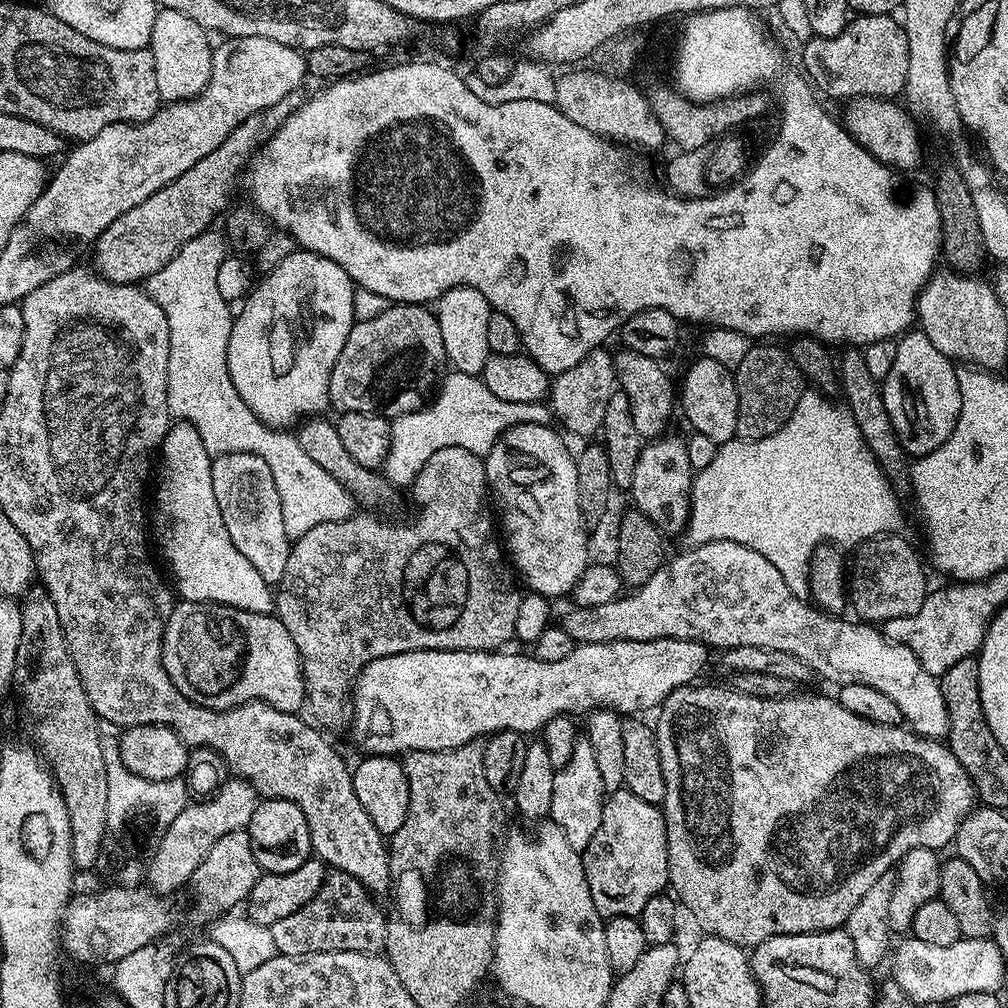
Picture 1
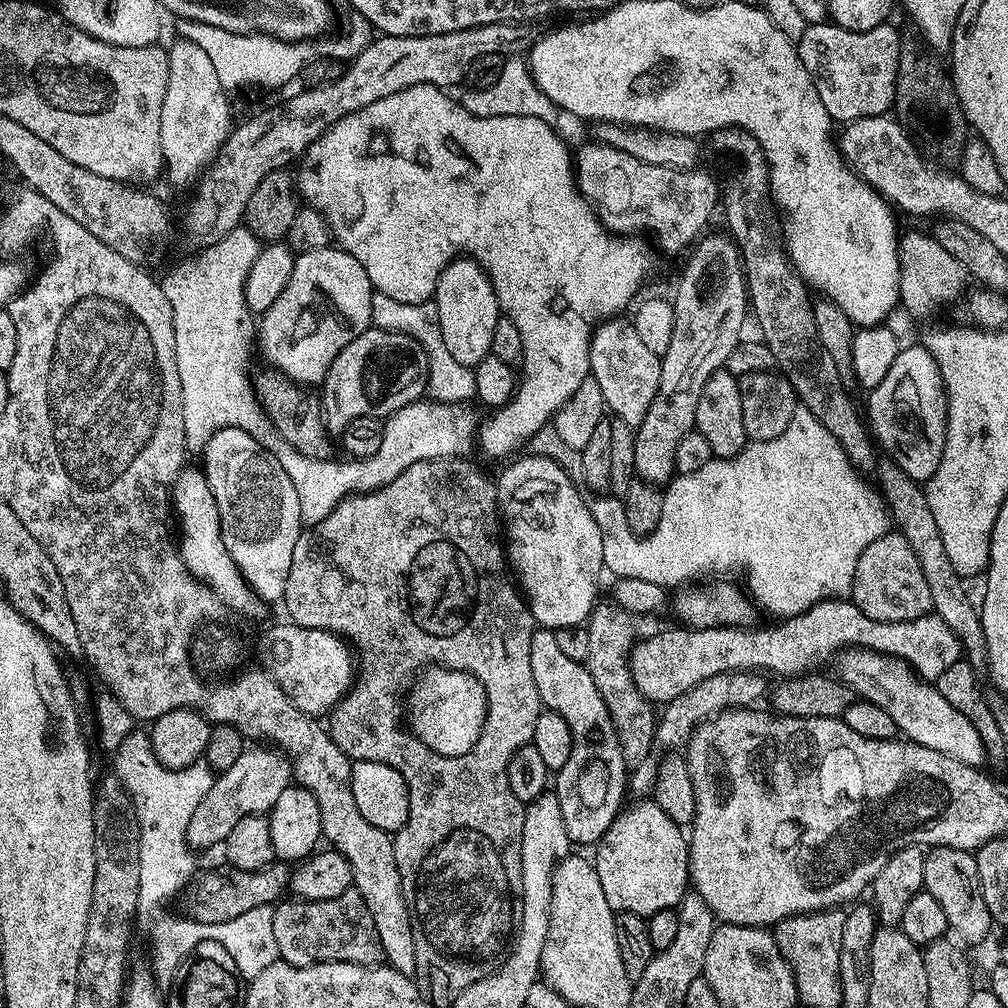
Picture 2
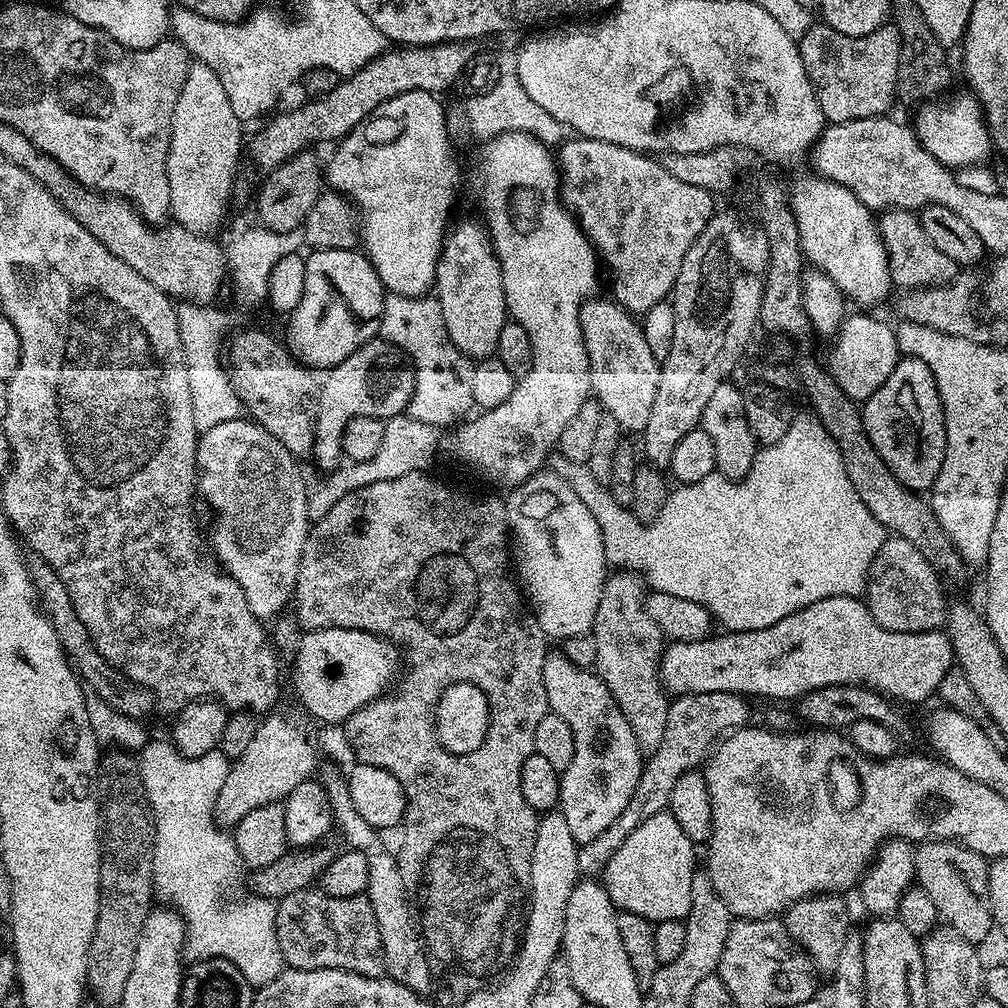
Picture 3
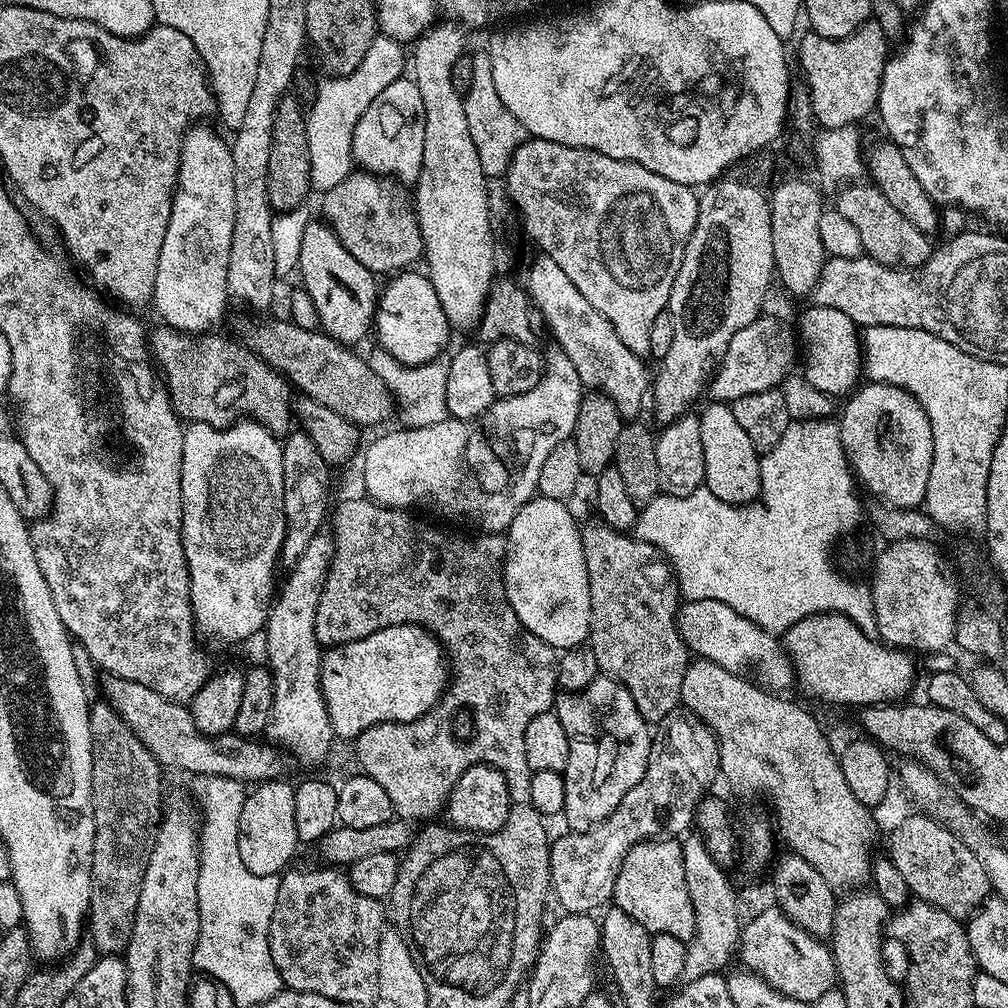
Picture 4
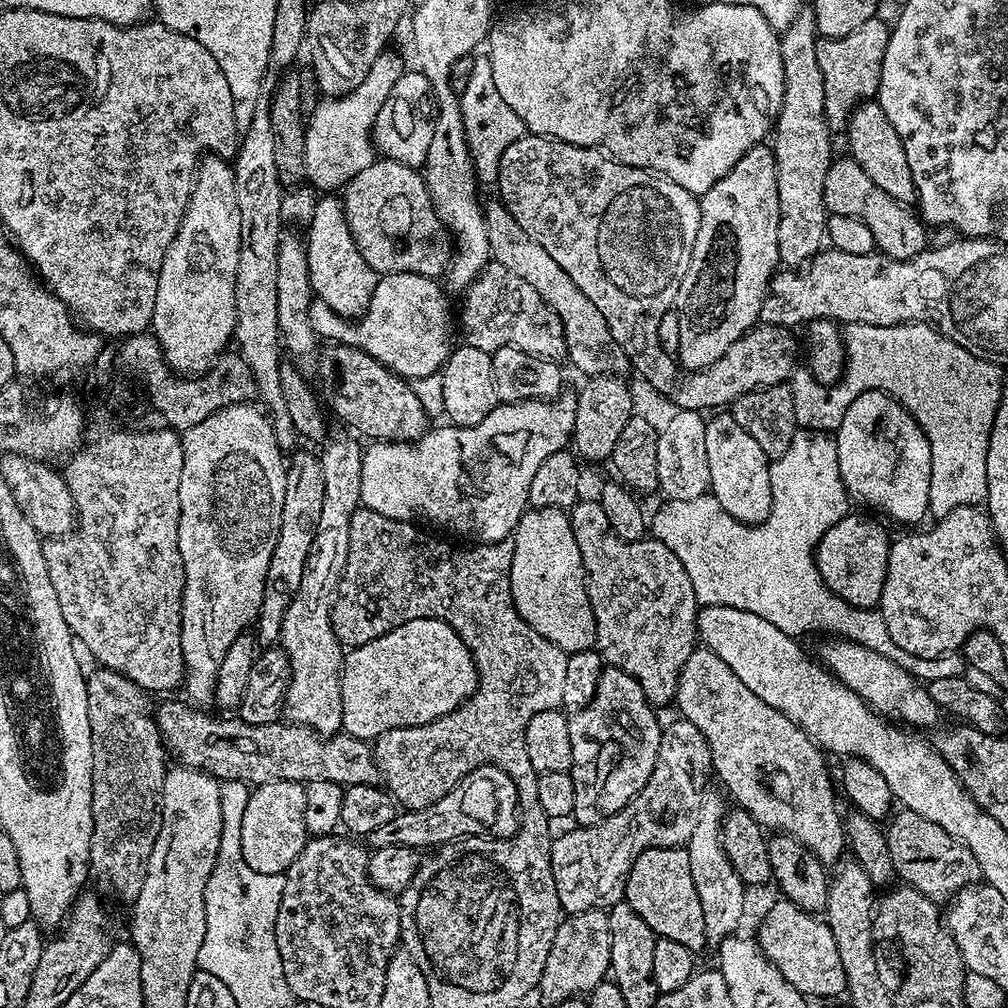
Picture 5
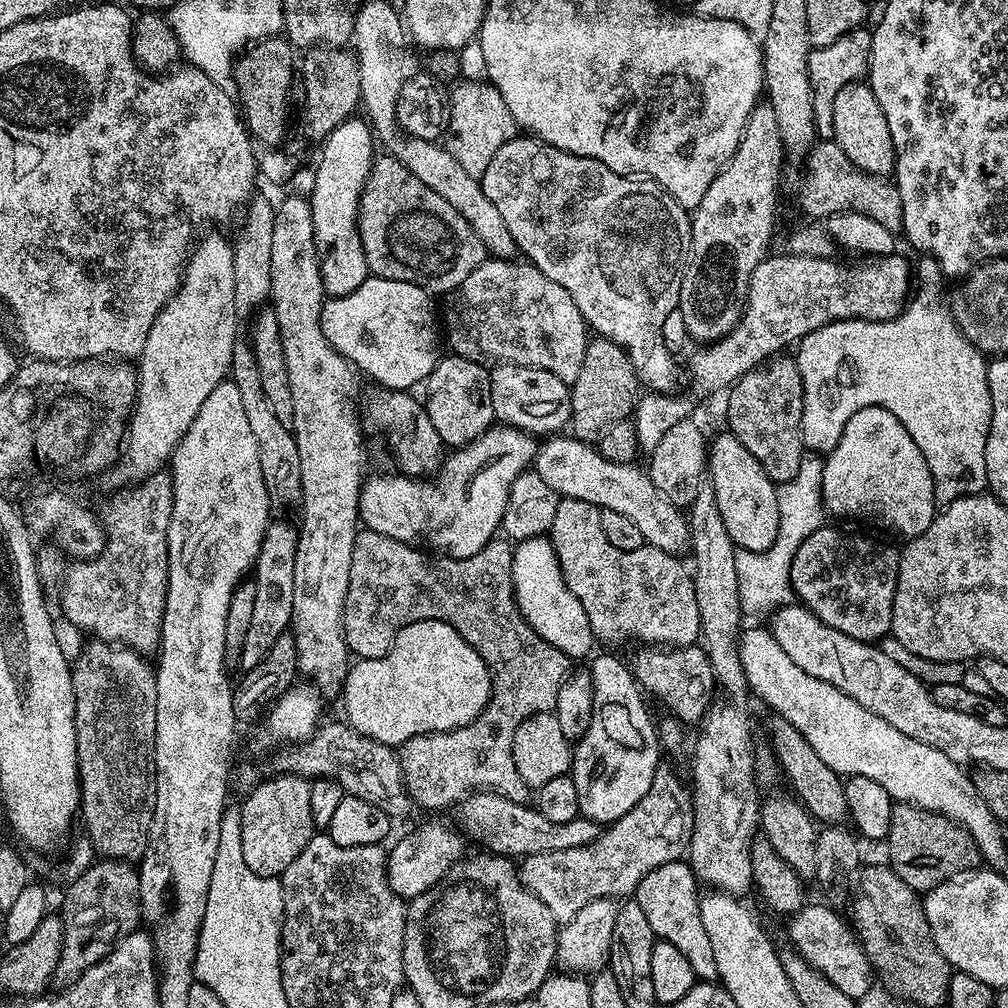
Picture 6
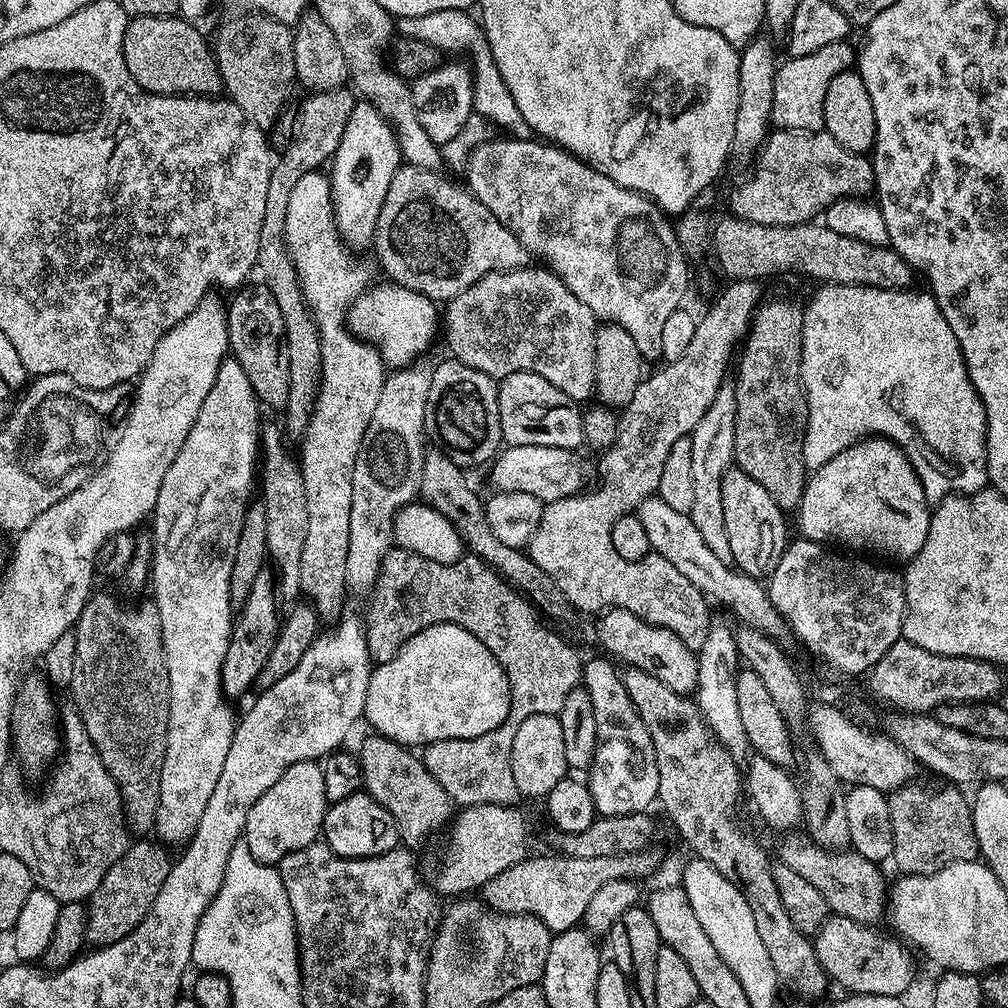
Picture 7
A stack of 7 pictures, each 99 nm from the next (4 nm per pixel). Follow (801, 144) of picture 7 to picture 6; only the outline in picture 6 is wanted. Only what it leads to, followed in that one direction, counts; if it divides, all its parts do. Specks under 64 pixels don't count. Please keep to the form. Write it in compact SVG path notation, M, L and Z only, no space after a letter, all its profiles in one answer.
M820 142L807 153L808 173L800 184L800 208L808 216L827 218L836 212L857 212L874 218L886 230L899 233L902 222L902 202L891 179L875 176L854 166L835 142Z

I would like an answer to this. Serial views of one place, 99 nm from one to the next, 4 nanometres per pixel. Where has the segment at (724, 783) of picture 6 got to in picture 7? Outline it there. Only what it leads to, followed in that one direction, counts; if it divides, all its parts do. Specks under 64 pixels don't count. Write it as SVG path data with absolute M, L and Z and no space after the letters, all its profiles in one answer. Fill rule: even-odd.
M725 384L720 387L706 413L702 416L692 435L691 454L693 455L694 506L690 513L694 527L702 533L706 546L718 555L727 557L730 542L726 538L726 521L722 515L722 478L733 465L734 414L737 410L736 389ZM709 623L706 642L698 649L698 682L694 699L704 716L706 726L712 736L733 758L744 758L750 749L746 738L746 729L742 726L742 717L738 710L738 686L736 674L742 667L742 657L736 645L735 631L724 624Z

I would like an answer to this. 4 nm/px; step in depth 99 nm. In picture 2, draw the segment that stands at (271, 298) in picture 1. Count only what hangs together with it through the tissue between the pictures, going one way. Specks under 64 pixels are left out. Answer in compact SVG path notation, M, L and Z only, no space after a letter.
M323 246L301 252L284 288L259 317L260 348L289 381L300 386L319 385L334 358L358 334L373 327L371 296L374 291L364 267L339 246Z

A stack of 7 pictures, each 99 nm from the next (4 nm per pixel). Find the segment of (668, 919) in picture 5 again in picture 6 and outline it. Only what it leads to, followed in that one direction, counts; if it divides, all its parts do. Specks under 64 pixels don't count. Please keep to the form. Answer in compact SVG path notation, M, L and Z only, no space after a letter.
M679 859L650 870L650 874L646 874L636 888L634 898L646 913L656 939L670 942L670 946L678 946L678 950L686 954L690 966L694 966L694 974L701 981L712 982L718 977L718 961L714 958L714 946L710 946L710 934L706 934L706 926L702 922L701 893L696 892L696 887L698 881L691 863Z

